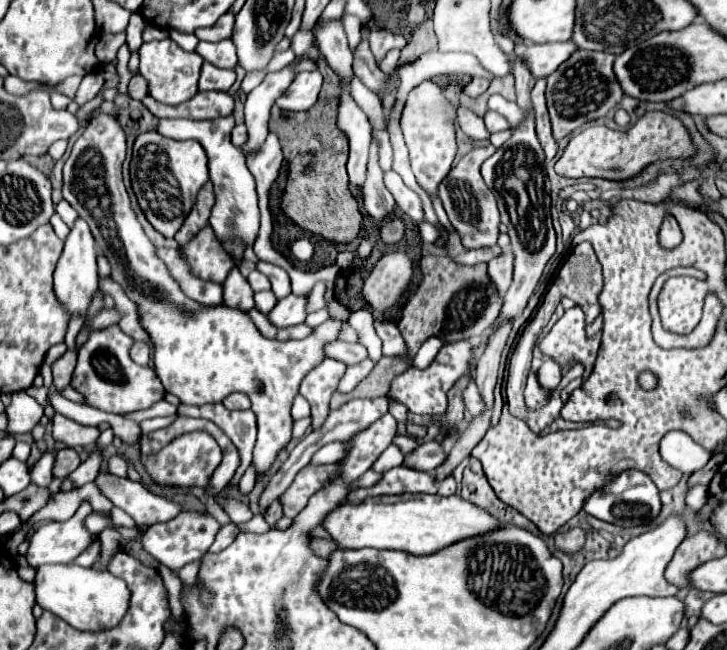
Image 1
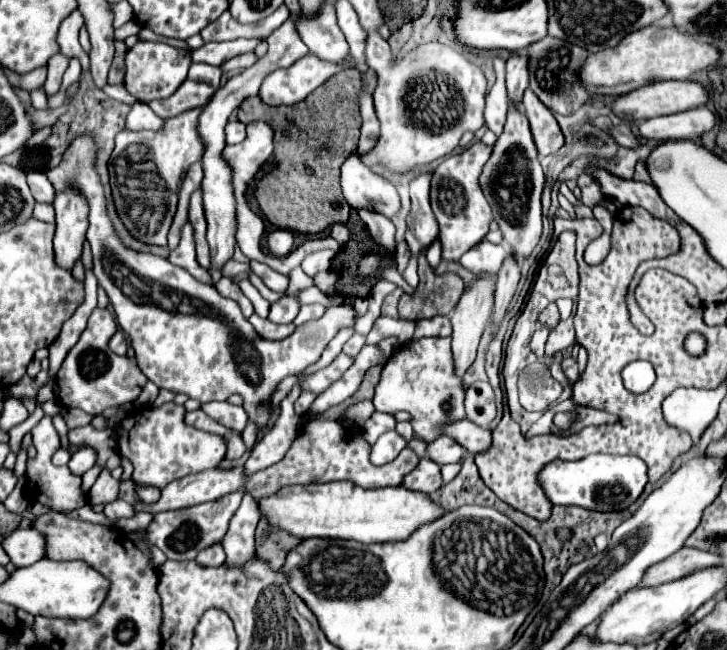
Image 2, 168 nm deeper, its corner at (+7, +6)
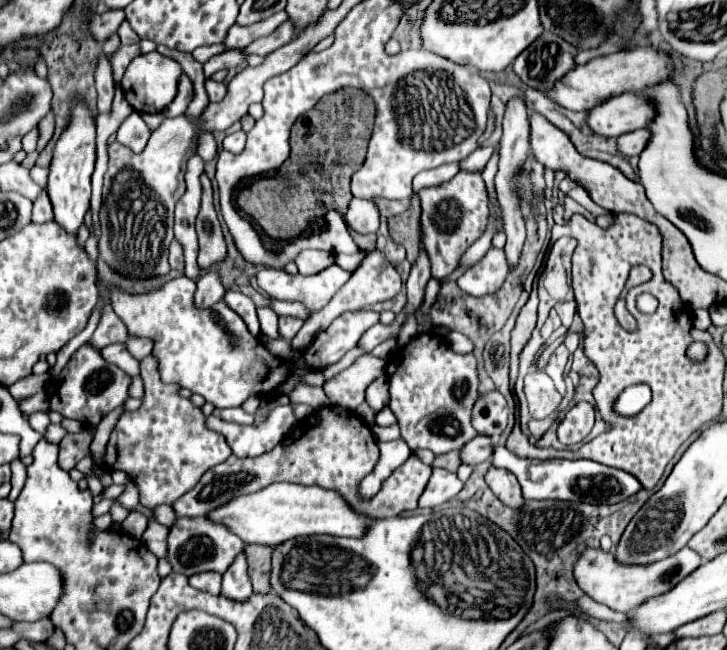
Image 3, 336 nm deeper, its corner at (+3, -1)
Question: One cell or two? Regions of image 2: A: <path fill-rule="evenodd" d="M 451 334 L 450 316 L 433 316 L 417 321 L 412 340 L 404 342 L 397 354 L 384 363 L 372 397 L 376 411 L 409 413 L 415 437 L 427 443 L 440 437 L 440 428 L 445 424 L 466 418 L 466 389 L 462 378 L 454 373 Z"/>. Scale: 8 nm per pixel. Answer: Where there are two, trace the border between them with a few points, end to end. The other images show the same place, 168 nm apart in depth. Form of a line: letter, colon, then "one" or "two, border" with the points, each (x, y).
A: two, border (449, 337), (424, 337), (412, 340)

